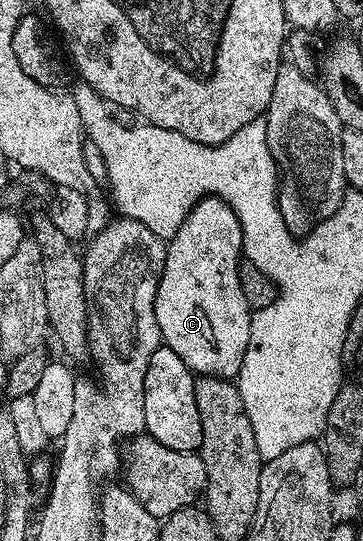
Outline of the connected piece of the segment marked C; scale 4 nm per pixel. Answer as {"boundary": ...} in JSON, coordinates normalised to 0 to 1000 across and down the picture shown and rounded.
{"boundary":[[[601,364],[548,370],[515,396],[515,407],[460,449],[460,473],[433,527],[427,577],[446,640],[477,645],[499,667],[540,695],[595,693],[645,702],[664,682],[664,667],[686,638],[694,573],[664,542],[658,490],[669,462],[669,425],[653,394],[625,373]]]}

